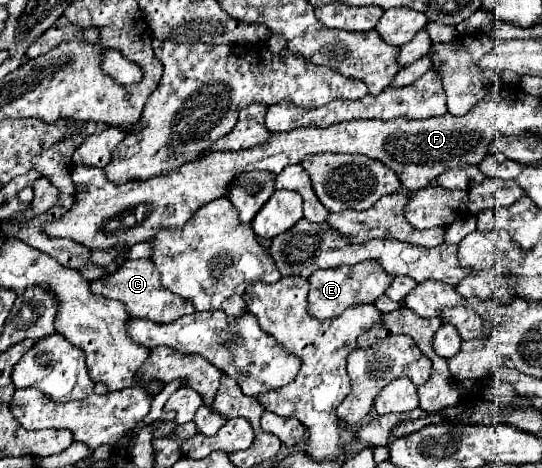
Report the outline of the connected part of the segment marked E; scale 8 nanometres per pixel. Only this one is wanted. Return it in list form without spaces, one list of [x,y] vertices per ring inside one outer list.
[[[365,260],[365,262],[355,264],[355,266],[317,270],[309,278],[309,282],[311,282],[311,288],[309,288],[309,312],[311,312],[311,316],[317,316],[319,320],[325,320],[325,318],[339,316],[349,306],[373,302],[393,282],[393,276],[387,274],[381,268],[381,264],[377,264],[377,260]]]

